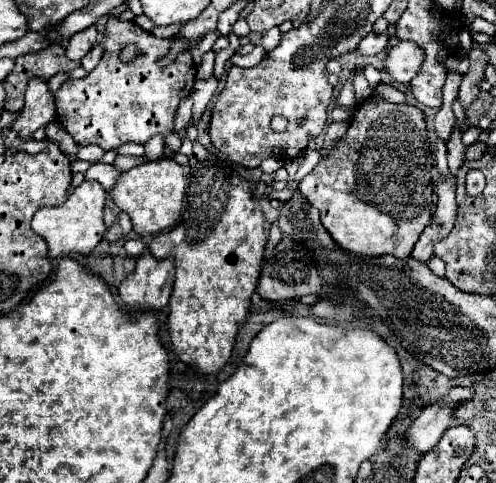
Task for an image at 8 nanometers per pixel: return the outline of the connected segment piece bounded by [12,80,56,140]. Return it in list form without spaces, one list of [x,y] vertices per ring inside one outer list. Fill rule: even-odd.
[[[30,80],[26,90],[26,104],[20,116],[14,120],[12,130],[16,130],[22,140],[28,140],[38,128],[54,120],[56,120],[54,94],[50,94],[46,80]]]

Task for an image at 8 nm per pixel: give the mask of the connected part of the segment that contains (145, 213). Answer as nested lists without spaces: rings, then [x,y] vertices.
[[[160,158],[156,162],[144,162],[130,168],[128,172],[122,172],[116,184],[112,186],[110,196],[114,204],[130,216],[134,232],[146,236],[176,226],[182,212],[184,192],[186,192],[186,178],[182,166],[178,166],[172,158]]]

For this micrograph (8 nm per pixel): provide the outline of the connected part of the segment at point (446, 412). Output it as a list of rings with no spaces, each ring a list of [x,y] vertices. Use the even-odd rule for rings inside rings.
[[[454,386],[448,394],[444,394],[442,400],[422,408],[420,416],[406,430],[406,442],[414,446],[420,454],[426,454],[438,444],[442,434],[452,426],[454,410],[472,398],[474,392],[470,388]]]

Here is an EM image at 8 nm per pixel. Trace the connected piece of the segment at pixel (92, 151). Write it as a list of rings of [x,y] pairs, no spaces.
[[[97,145],[80,146],[78,150],[78,158],[80,160],[90,160],[90,162],[98,162],[105,154],[105,151]]]

